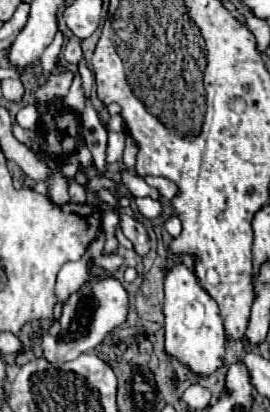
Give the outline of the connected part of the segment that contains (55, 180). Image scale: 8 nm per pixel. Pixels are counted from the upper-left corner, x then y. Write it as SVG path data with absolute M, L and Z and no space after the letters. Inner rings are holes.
M62 173L52 175L52 179L48 179L50 187L52 187L52 201L56 205L66 205L70 201L68 197L68 185L66 185L66 177Z

